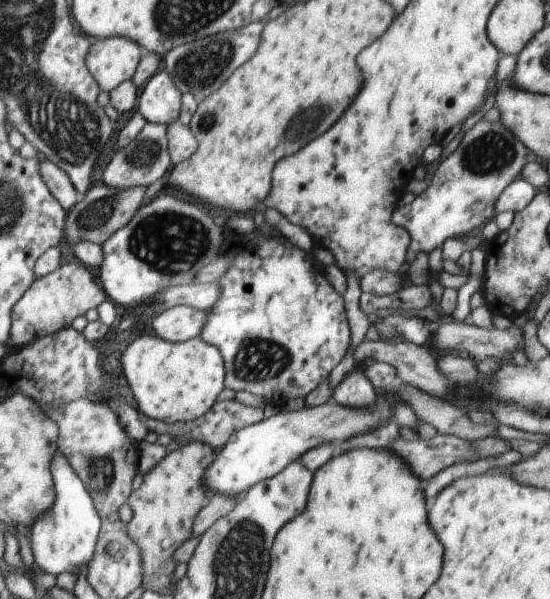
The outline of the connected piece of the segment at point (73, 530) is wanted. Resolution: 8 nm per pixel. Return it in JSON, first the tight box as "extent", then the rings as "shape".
{"extent":[29,449,101,577],"shape":[[[59,449],[52,459],[52,473],[56,483],[56,493],[58,500],[56,507],[49,509],[47,513],[29,530],[32,534],[33,545],[33,561],[43,569],[43,572],[49,573],[55,577],[59,577],[61,573],[69,573],[79,577],[81,567],[89,567],[89,563],[93,563],[93,555],[95,555],[95,547],[99,539],[101,531],[101,517],[95,509],[92,495],[87,487],[77,477],[77,473],[73,471],[69,461],[65,459],[65,455],[59,452]]]}

